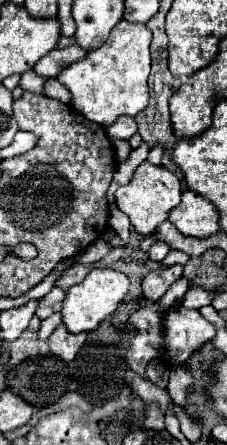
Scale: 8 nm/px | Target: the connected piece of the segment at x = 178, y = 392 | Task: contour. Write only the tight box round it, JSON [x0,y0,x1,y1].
[169,367,193,403]

